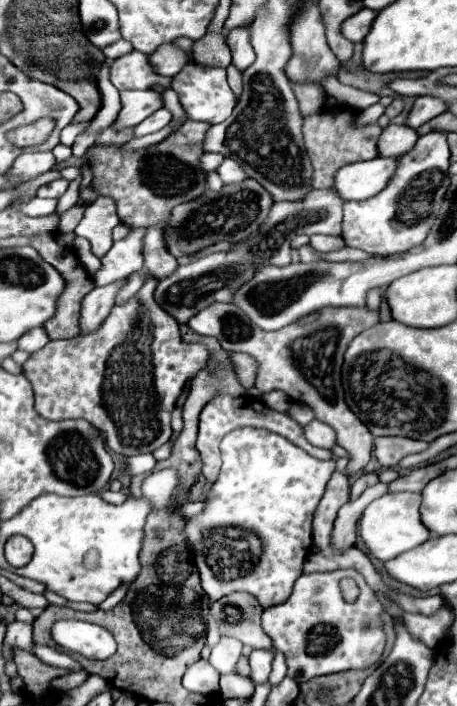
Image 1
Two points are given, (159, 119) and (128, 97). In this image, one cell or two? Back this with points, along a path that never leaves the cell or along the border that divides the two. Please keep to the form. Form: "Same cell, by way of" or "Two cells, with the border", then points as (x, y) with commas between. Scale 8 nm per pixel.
Two cells, with the border (134, 128), (163, 106)

